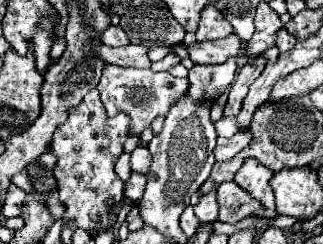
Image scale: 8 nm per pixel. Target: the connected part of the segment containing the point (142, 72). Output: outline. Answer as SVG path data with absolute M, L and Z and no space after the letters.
M106 65L104 73L100 77L100 83L96 85L100 99L104 103L106 113L118 115L124 111L130 117L130 133L140 135L158 115L166 115L168 109L188 93L188 79L174 77L168 71L152 71L152 69L134 69L134 67L118 67L118 65Z

